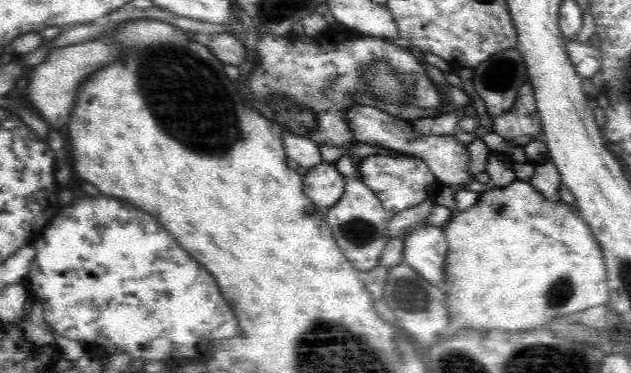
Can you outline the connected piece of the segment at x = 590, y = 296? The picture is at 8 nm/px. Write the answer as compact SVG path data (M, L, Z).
M515 179L508 186L492 187L490 191L480 193L478 202L471 208L463 212L457 212L455 217L451 217L449 223L443 227L443 233L448 243L447 257L444 263L444 282L439 285L444 295L446 295L446 308L451 317L461 317L457 329L478 329L479 331L491 331L500 329L501 331L527 331L527 329L543 328L545 323L571 315L581 314L585 309L597 305L608 304L610 301L610 291L607 285L606 265L602 249L594 235L590 232L587 222L579 216L579 209L571 210L569 205L559 201L556 203L547 202L542 193L535 191L528 180Z

